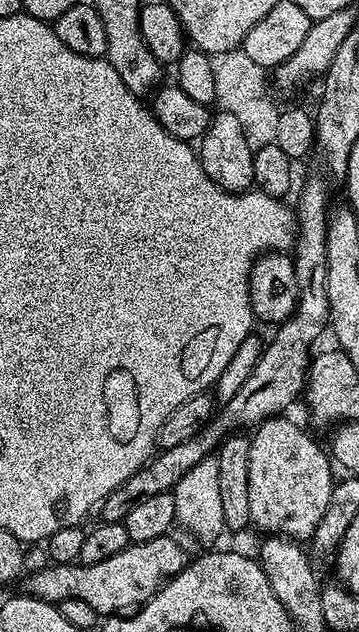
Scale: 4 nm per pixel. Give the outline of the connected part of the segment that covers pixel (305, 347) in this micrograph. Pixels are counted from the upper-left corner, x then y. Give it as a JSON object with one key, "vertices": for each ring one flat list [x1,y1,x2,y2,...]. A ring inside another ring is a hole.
{"vertices":[[321,178,311,179,302,188,301,195,297,198,297,206,295,205,295,241,291,247,291,257,295,268,295,276,297,277,297,306,293,309,293,314,286,322,280,323,274,329,277,331,273,334,273,342,266,341,264,343,259,356,259,364,255,364,255,372,251,372,251,376,247,376,247,384,243,384,243,388,239,388,239,392,235,392,235,396,231,396,231,400,227,405,220,407,219,413,206,425,201,433,194,436,191,440,186,440,185,443,179,444,176,448,161,450,156,456,150,457,149,461,141,469,134,472,123,484,119,484,119,488,115,488,115,492,108,494,99,507,99,513,102,514,100,517,104,521,124,522,127,512,131,512,131,508,135,508,135,504,143,504,143,500,151,500,151,496,170,493,173,486,179,484,179,480,183,480,183,476,187,476,187,472,191,472,191,468,195,468,195,464,199,464,204,458,210,457,220,447,221,443,226,441,234,432,245,428,241,426,256,428,269,418,284,415,288,411,285,409,296,400,301,390,303,392,306,389,311,355,315,350,313,345,316,344,317,337,324,330,326,333,329,326,327,228,329,227,330,213,331,205,329,206,328,184]]}

